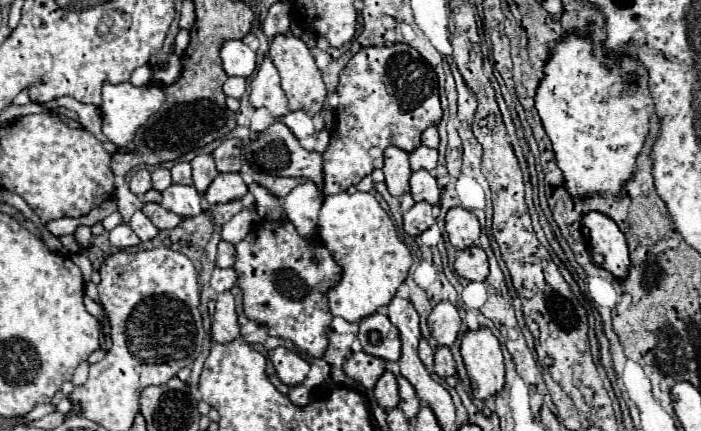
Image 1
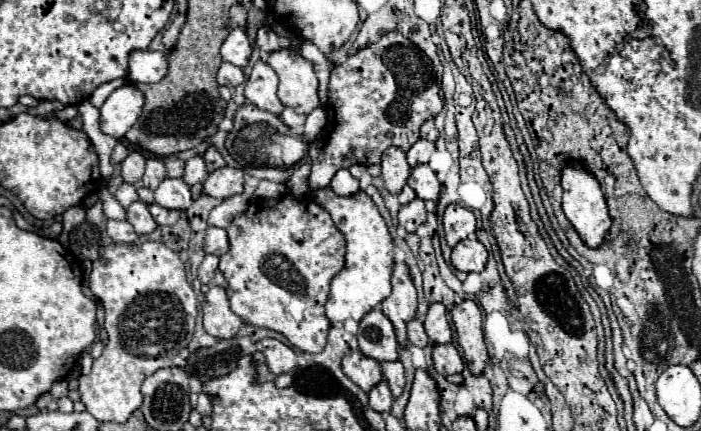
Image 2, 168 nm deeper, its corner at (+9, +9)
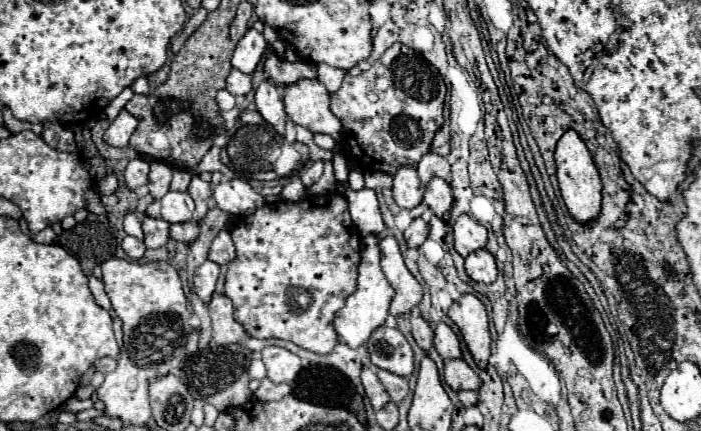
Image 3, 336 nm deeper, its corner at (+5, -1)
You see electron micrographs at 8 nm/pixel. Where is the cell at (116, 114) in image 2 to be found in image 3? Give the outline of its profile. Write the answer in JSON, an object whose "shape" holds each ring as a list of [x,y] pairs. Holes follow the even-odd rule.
{"shape":[[[123,108],[123,110],[119,112],[119,116],[109,124],[109,128],[105,130],[105,136],[103,136],[103,138],[105,138],[107,144],[123,148],[123,146],[129,144],[129,138],[131,138],[131,134],[135,132],[137,124],[139,124],[139,120]]]}

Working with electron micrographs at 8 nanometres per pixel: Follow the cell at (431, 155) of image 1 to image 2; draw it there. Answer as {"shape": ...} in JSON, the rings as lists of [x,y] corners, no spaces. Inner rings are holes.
{"shape":[[[419,140],[415,142],[409,152],[407,152],[407,160],[409,160],[409,166],[419,166],[419,164],[425,164],[429,162],[431,154],[435,152],[435,144],[433,142],[427,142],[427,140]]]}

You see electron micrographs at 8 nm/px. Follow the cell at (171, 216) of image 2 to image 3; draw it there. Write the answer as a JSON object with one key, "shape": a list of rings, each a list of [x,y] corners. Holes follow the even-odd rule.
{"shape":[[[181,222],[181,224],[171,224],[169,234],[173,240],[181,240],[181,242],[193,242],[197,238],[199,226],[197,222]]]}

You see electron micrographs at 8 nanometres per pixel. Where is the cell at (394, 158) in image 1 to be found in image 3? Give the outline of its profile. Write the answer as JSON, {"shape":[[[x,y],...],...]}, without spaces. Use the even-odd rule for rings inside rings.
{"shape":[[[401,166],[393,176],[393,198],[399,208],[415,208],[423,200],[425,186],[413,166]]]}

